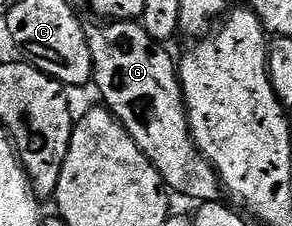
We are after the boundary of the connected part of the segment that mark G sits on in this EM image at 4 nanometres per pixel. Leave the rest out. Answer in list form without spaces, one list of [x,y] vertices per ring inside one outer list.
[[[137,21],[93,24],[97,25],[90,24],[85,34],[87,47],[91,47],[92,84],[101,92],[104,108],[117,118],[127,135],[135,139],[139,151],[143,151],[159,171],[166,190],[190,197],[193,203],[218,200],[223,186],[213,164],[193,142],[175,57],[165,50],[168,48],[162,42],[151,39]]]

